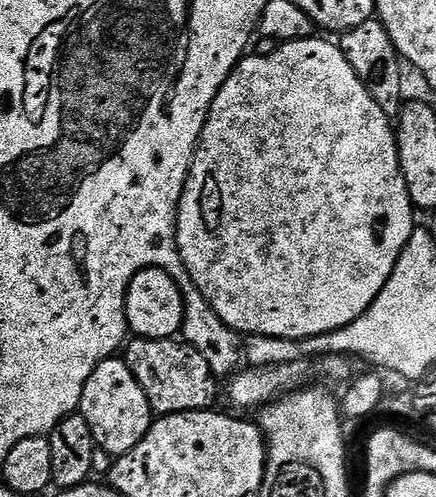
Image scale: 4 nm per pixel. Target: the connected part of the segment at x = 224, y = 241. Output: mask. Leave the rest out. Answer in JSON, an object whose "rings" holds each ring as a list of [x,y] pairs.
{"rings":[[[312,36],[303,41],[287,41],[279,44],[278,49],[272,51],[272,55],[264,55],[263,57],[247,55],[238,62],[238,66],[234,68],[232,75],[228,75],[224,87],[220,87],[220,91],[212,103],[210,114],[204,123],[202,139],[194,153],[194,161],[190,164],[190,173],[186,176],[186,185],[182,188],[182,198],[178,204],[178,250],[180,251],[182,265],[188,271],[192,283],[196,287],[200,287],[204,299],[208,299],[208,303],[216,311],[216,315],[220,315],[220,319],[224,319],[224,323],[228,323],[228,327],[235,329],[239,335],[255,333],[256,335],[283,337],[284,339],[304,339],[312,335],[324,335],[328,331],[336,331],[340,327],[360,319],[360,315],[364,315],[364,311],[368,311],[368,307],[372,307],[372,303],[376,299],[376,295],[380,295],[384,283],[388,283],[388,279],[392,275],[392,267],[396,267],[396,259],[400,259],[400,251],[404,251],[408,239],[414,234],[416,228],[416,222],[414,222],[416,210],[414,204],[410,202],[408,187],[400,167],[398,139],[391,118],[387,117],[384,111],[380,111],[380,107],[376,107],[376,99],[372,99],[372,95],[368,95],[365,83],[360,79],[360,75],[356,75],[356,71],[352,71],[352,63],[348,63],[348,59],[342,54],[341,48],[335,42],[333,45],[330,41],[318,40],[317,36]]]}

